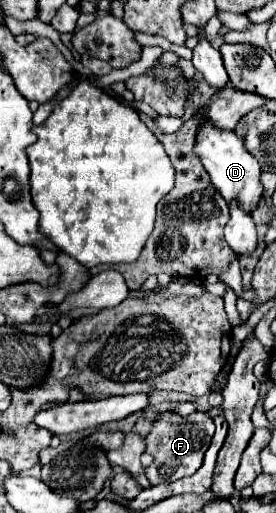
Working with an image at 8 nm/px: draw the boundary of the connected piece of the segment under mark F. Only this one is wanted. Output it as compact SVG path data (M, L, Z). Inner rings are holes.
M173 412L159 414L159 420L153 422L147 434L147 444L149 444L147 450L155 456L153 464L145 468L145 476L149 478L149 482L151 484L175 482L183 476L195 474L203 464L203 456L211 444L213 432L215 432L215 424L209 414L203 412L193 412L189 416L177 416ZM151 444L157 444L157 448L153 448Z

